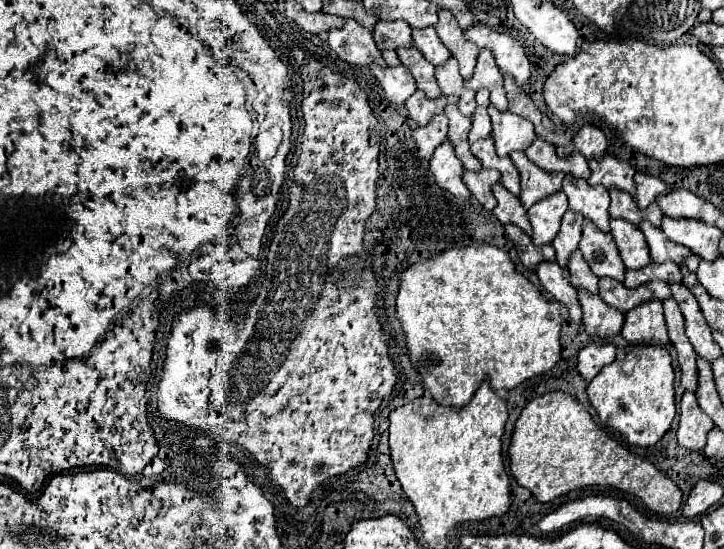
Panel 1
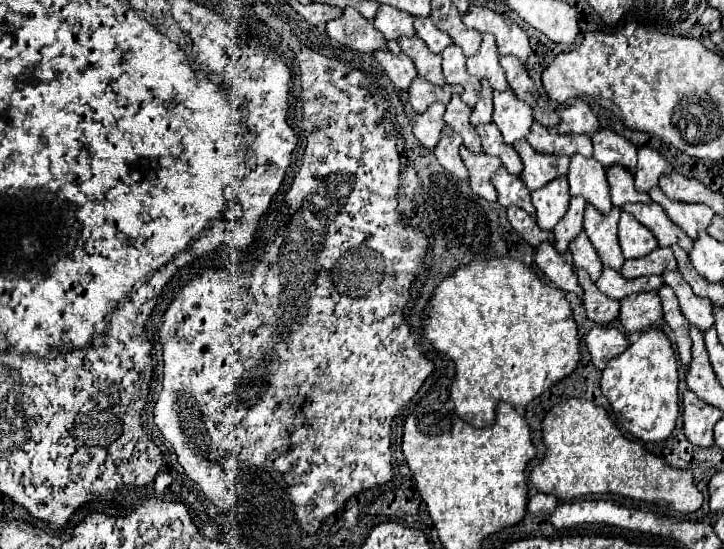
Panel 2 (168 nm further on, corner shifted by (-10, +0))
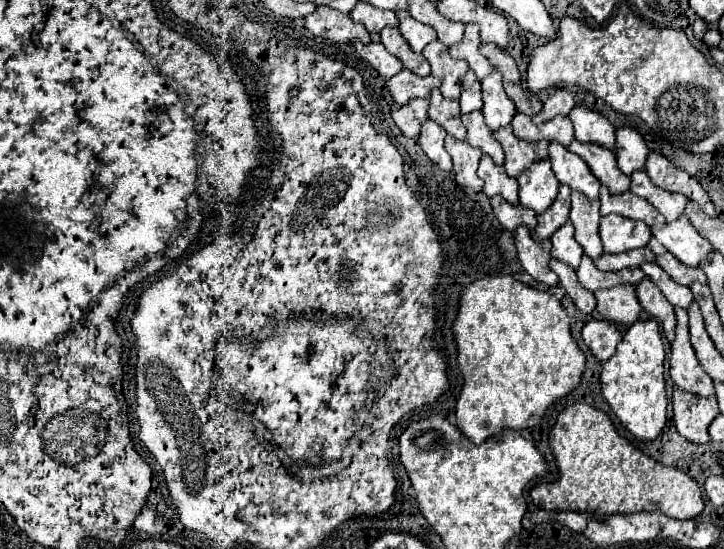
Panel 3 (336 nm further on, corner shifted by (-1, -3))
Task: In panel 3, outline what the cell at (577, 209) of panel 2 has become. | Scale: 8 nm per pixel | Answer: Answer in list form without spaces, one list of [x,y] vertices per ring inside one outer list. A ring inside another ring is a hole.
[[[560,185],[556,201],[544,213],[538,215],[538,223],[532,231],[532,237],[536,241],[550,239],[550,235],[568,219],[568,213],[570,213],[570,187]]]

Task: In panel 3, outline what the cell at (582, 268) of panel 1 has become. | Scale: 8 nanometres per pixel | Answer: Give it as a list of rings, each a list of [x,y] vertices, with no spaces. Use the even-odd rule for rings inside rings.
[[[566,221],[558,231],[554,231],[554,235],[550,237],[550,243],[552,243],[550,255],[554,259],[560,259],[562,263],[568,263],[570,267],[578,269],[578,263],[584,251],[574,239],[574,227],[570,221]]]

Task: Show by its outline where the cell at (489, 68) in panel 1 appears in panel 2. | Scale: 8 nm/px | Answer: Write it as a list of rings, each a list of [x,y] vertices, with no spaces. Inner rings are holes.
[[[483,34],[483,44],[479,54],[473,58],[467,58],[467,72],[471,72],[471,76],[489,80],[493,90],[505,92],[509,88],[505,80],[505,72],[499,66],[499,52],[497,52],[495,38],[491,34]]]

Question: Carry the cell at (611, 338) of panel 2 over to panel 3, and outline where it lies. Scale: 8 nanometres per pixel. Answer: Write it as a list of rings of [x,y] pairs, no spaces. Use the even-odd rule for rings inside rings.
[[[594,319],[582,327],[582,341],[590,347],[590,351],[602,363],[606,363],[614,355],[620,339],[622,339],[620,327],[616,323],[608,323],[604,319],[600,319],[600,321]]]

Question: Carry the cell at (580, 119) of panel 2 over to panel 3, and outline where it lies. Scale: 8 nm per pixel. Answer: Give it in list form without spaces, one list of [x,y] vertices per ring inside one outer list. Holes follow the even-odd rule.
[[[560,87],[560,89],[556,89],[554,93],[550,93],[546,97],[542,111],[536,113],[532,117],[532,121],[534,123],[542,123],[542,121],[548,121],[548,119],[552,119],[556,115],[568,115],[572,107],[574,107],[574,95],[572,95],[572,91],[568,91],[566,87]]]

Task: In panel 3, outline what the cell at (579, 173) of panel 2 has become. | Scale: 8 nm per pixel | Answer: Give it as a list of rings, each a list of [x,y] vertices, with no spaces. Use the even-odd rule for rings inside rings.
[[[554,141],[548,145],[548,159],[552,163],[556,179],[562,185],[584,193],[588,199],[598,199],[600,181],[592,175],[590,167],[586,167],[586,161],[582,161],[578,155],[570,153],[566,147]]]

